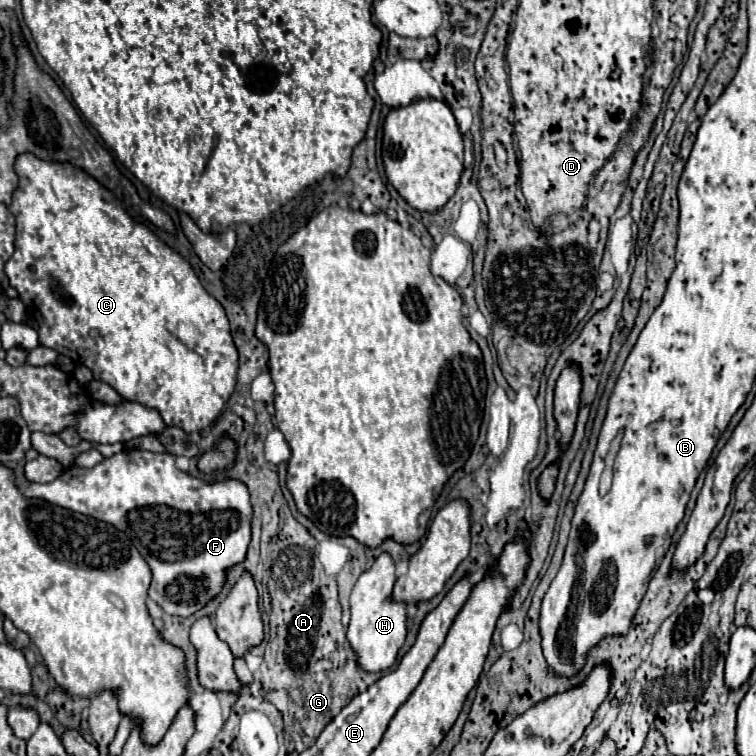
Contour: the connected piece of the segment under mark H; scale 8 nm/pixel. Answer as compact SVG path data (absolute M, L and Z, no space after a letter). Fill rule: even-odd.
M387 552L379 554L369 570L365 570L353 592L351 592L351 622L347 630L347 640L355 650L359 664L367 672L383 672L395 660L397 652L405 642L407 634L407 612L403 602L391 600L393 584L395 584L395 562Z

